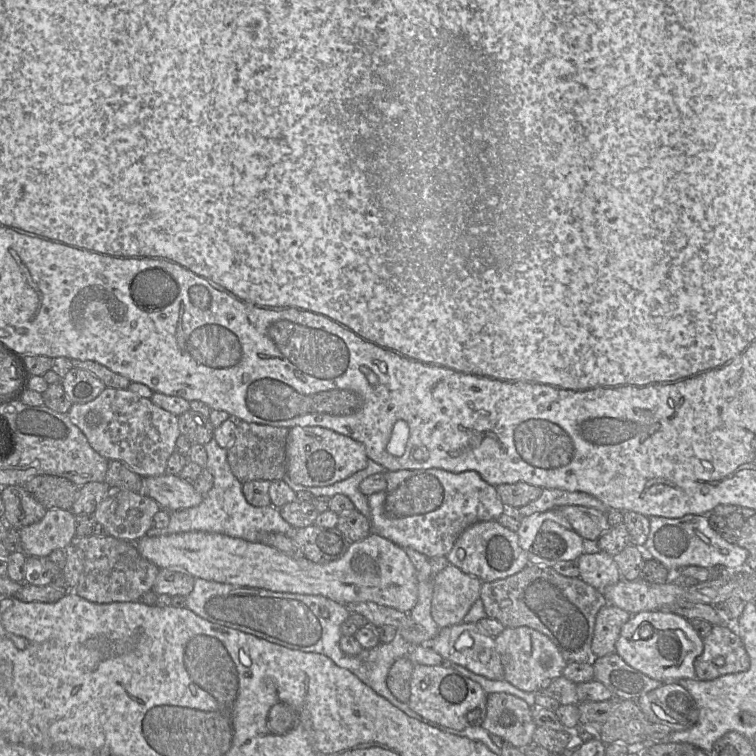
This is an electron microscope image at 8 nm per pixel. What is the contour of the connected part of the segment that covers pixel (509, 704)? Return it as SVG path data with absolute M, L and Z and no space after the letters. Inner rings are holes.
M505 692L487 695L486 717L482 726L514 747L533 742L535 724L530 706L521 698Z

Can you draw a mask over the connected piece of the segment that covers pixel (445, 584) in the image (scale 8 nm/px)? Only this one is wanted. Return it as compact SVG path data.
M448 564L433 578L431 616L439 628L460 624L479 599L482 581Z

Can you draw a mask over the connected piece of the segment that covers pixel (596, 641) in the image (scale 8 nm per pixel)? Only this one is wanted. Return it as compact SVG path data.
M607 604L597 613L591 649L594 657L615 652L616 641L623 625L631 614L614 605Z

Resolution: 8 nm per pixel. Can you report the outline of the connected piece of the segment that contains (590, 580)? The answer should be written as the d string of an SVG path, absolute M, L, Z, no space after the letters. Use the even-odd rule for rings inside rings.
M605 552L582 554L576 560L579 578L597 590L617 584L621 573L613 557Z

